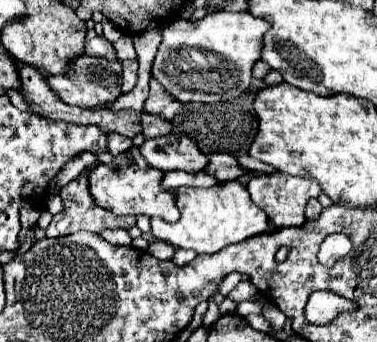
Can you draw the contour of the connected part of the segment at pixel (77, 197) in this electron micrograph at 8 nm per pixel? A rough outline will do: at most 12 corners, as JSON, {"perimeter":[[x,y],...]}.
{"perimeter":[[82,170],[60,190],[64,210],[46,228],[48,238],[88,230],[130,230],[134,216],[100,208]]}

